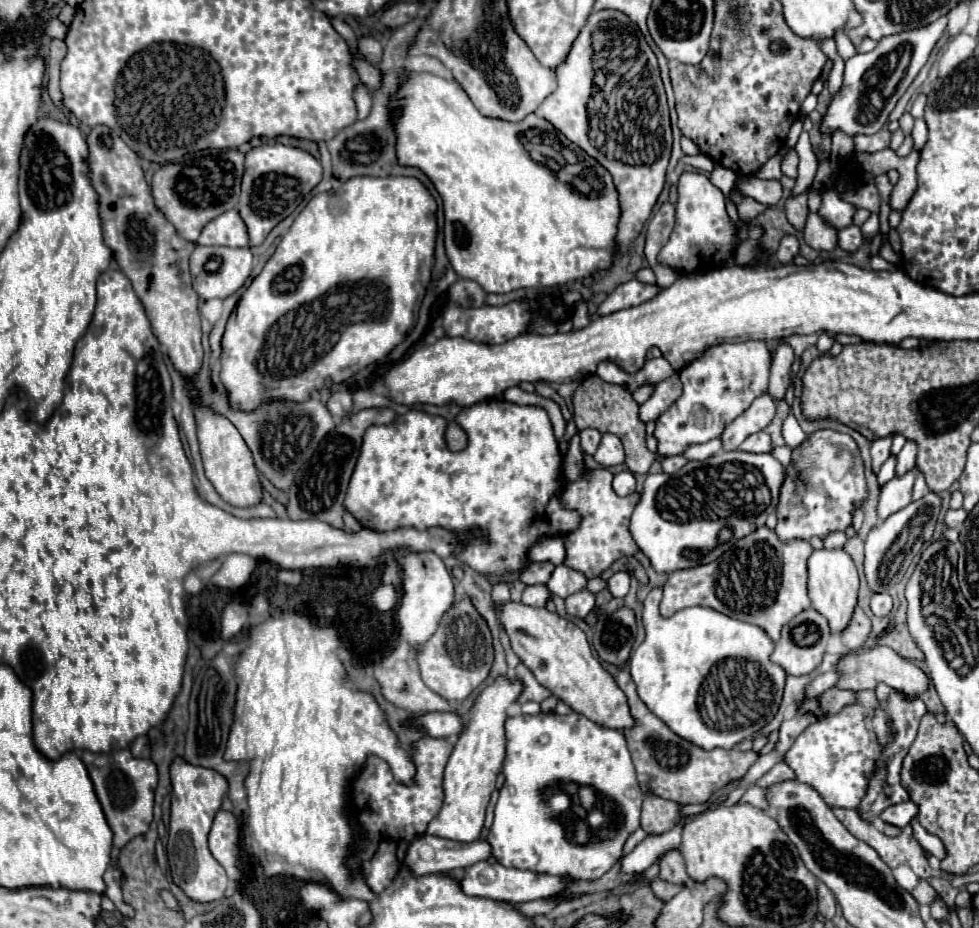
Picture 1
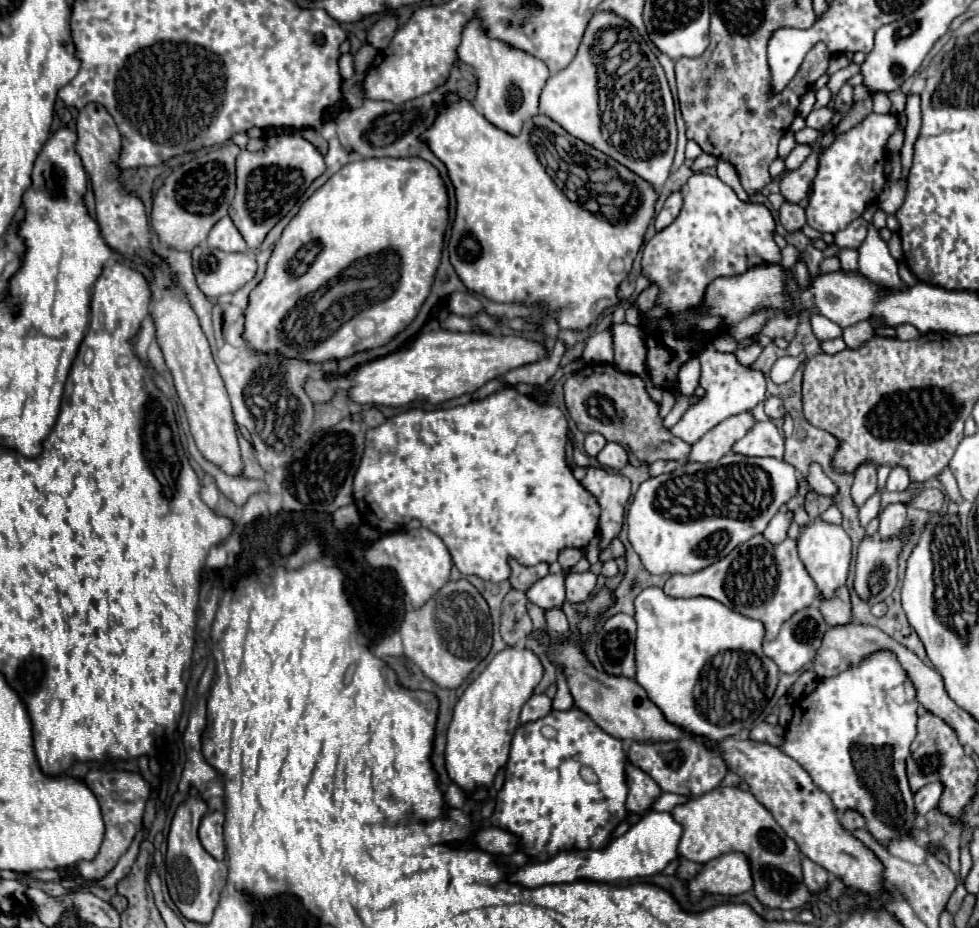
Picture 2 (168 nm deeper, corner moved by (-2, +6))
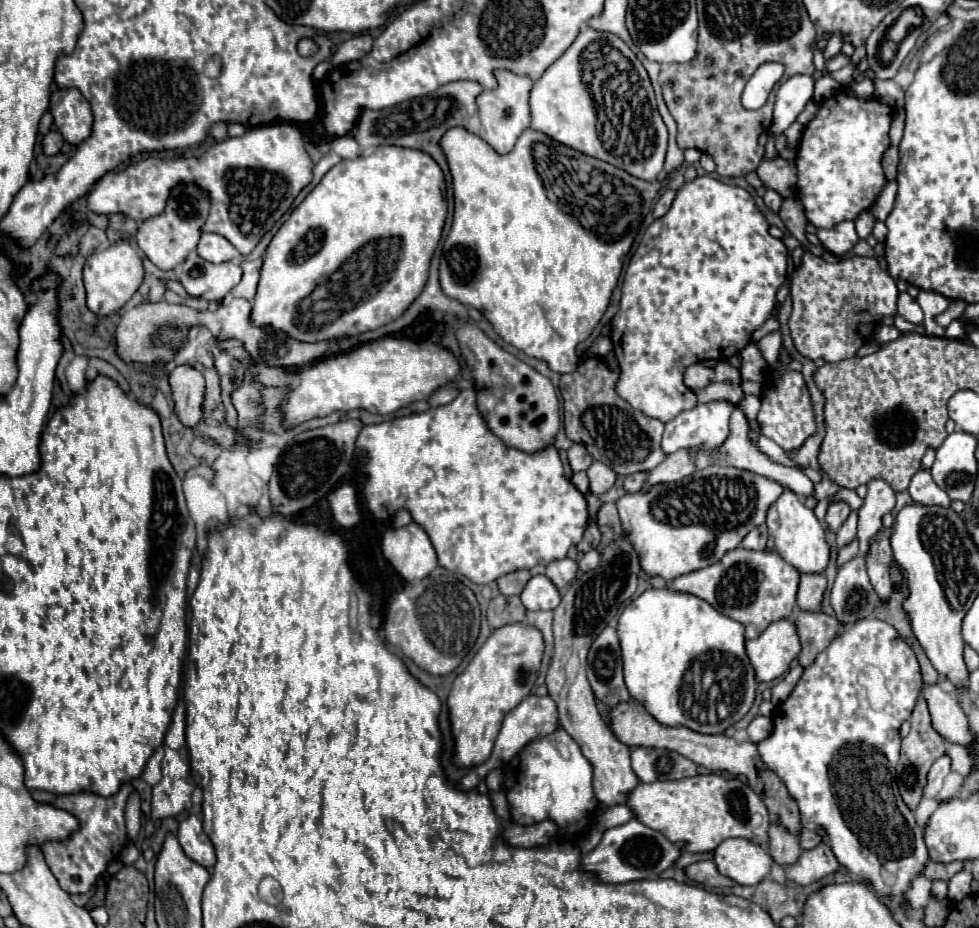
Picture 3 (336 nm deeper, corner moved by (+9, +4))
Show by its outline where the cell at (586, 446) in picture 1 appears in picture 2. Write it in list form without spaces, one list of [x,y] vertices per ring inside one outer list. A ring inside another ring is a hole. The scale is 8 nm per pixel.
[[[592,432],[592,434],[586,434],[586,440],[584,440],[584,450],[588,456],[598,456],[598,452],[606,446],[606,440],[604,436]]]

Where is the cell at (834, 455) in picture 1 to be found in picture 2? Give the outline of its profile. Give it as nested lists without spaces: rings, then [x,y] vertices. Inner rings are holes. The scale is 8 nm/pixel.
[[[792,512],[776,514],[776,516],[770,520],[768,528],[762,532],[762,536],[764,536],[768,542],[772,542],[772,544],[780,544],[780,542],[786,538],[786,530],[788,530],[788,526],[790,526],[792,516],[794,516]]]

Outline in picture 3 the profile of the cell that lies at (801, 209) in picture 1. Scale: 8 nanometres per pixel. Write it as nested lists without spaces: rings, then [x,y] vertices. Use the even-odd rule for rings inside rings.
[[[777,156],[773,160],[763,160],[761,166],[757,168],[757,174],[759,174],[761,182],[765,184],[765,188],[775,190],[783,198],[793,196],[793,188],[797,184],[795,162],[783,160],[781,156]]]

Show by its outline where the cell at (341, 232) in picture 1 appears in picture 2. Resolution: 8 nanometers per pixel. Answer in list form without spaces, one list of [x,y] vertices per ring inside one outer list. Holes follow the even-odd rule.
[[[388,158],[388,160],[358,160],[342,166],[334,176],[328,178],[324,186],[320,186],[298,210],[298,214],[288,222],[280,240],[276,242],[272,256],[266,266],[266,274],[262,282],[252,290],[250,302],[246,308],[246,342],[260,350],[260,352],[278,352],[288,358],[302,358],[308,362],[328,362],[352,356],[360,350],[370,350],[376,346],[384,346],[390,342],[398,332],[402,332],[418,314],[420,306],[424,304],[426,296],[430,294],[436,268],[440,264],[442,246],[444,246],[444,232],[448,226],[448,190],[438,174],[438,170],[420,158]],[[364,322],[370,328],[362,332]]]

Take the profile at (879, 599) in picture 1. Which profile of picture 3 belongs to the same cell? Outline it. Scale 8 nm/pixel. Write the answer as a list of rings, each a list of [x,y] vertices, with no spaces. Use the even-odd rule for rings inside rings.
[[[863,618],[863,620],[857,620],[855,624],[851,624],[843,636],[837,636],[829,648],[825,648],[817,660],[805,668],[801,680],[797,682],[797,686],[793,688],[791,696],[775,708],[775,714],[773,714],[773,734],[765,740],[761,740],[757,744],[759,748],[759,754],[761,754],[761,760],[765,764],[765,768],[771,768],[777,772],[777,776],[785,782],[789,794],[797,800],[799,804],[799,810],[801,810],[801,818],[803,818],[803,824],[809,824],[813,822],[815,826],[819,826],[831,840],[831,848],[837,856],[837,860],[853,874],[865,878],[877,894],[881,896],[887,896],[891,900],[897,900],[897,898],[903,898],[905,892],[907,892],[907,886],[909,882],[913,880],[915,874],[919,874],[927,860],[929,860],[929,854],[927,854],[927,846],[925,846],[925,838],[923,838],[923,828],[915,822],[913,818],[913,812],[905,806],[905,802],[901,800],[899,796],[899,790],[897,790],[897,782],[895,782],[895,766],[897,766],[897,760],[899,760],[899,748],[901,748],[901,736],[899,736],[899,728],[901,724],[911,716],[911,710],[917,702],[917,696],[919,696],[919,690],[921,690],[921,672],[919,672],[919,666],[917,666],[917,658],[913,654],[913,650],[909,650],[907,642],[899,638],[897,630],[883,622],[883,620],[877,620],[877,618]]]

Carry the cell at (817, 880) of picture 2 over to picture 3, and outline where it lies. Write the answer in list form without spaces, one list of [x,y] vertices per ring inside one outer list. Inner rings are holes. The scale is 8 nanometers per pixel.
[[[771,822],[769,838],[771,838],[769,854],[777,864],[797,864],[797,860],[801,856],[801,846],[793,834],[789,834],[787,830],[783,830],[781,826]]]

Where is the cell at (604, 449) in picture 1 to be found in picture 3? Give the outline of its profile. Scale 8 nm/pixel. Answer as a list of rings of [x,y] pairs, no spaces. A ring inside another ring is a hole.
[[[597,460],[589,466],[587,476],[589,476],[589,482],[591,482],[591,490],[593,490],[595,494],[607,492],[607,490],[613,486],[615,478],[617,478],[617,474],[615,474],[607,464],[597,462]]]

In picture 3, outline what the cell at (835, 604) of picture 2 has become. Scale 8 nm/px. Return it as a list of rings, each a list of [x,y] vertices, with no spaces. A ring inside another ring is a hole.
[[[803,574],[797,592],[799,608],[805,612],[821,612],[825,588],[827,588],[827,578],[823,574]]]

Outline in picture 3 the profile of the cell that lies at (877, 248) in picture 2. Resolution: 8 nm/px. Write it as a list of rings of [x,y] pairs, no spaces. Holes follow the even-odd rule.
[[[899,292],[897,296],[897,314],[901,314],[905,320],[915,324],[923,322],[923,310],[919,308],[917,300],[911,298],[907,292]]]

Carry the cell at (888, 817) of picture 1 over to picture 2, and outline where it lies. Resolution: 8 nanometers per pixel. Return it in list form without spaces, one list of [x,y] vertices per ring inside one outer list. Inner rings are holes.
[[[932,782],[932,784],[926,784],[922,790],[918,790],[918,792],[914,794],[916,812],[918,812],[918,814],[926,814],[928,810],[936,808],[936,804],[940,802],[942,790],[944,790],[944,786],[942,786],[940,782]]]

